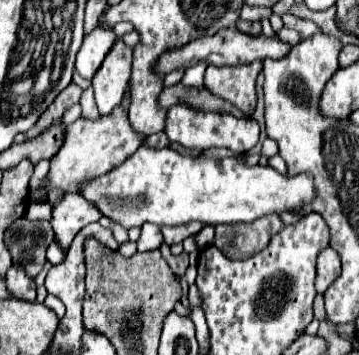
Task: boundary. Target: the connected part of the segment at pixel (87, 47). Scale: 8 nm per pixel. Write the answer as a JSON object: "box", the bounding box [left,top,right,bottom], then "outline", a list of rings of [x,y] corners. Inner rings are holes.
{"box":[76,27,116,79],"outline":[[[96,27],[88,37],[84,37],[84,43],[76,55],[76,71],[84,79],[92,79],[94,73],[100,69],[106,53],[110,53],[114,41],[116,41],[114,31]]]}

